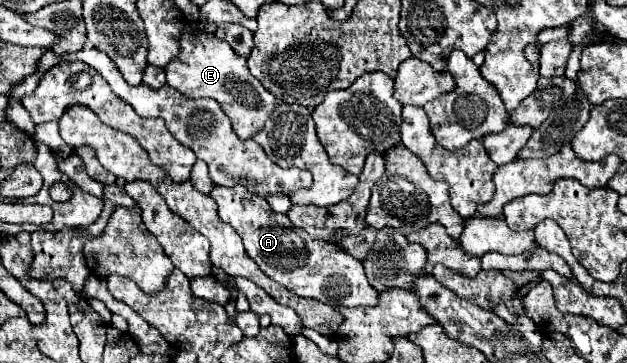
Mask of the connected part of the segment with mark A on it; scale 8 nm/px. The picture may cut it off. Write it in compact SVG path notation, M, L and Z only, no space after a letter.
M214 186L210 196L218 204L218 216L240 234L248 256L278 284L302 298L314 298L332 306L374 306L378 302L378 292L368 284L360 260L330 242L310 238L306 230L292 226L286 214L278 216L266 200L250 194L244 186Z

